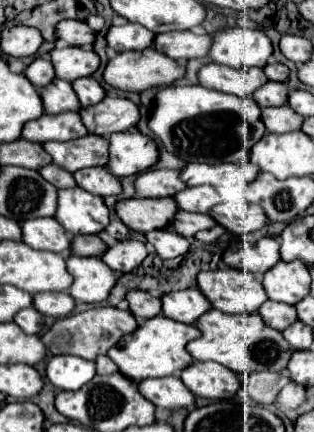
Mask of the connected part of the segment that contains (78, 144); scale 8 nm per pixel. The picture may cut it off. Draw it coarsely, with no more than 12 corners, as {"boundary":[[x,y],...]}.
{"boundary":[[87,134],[47,142],[53,162],[69,172],[107,166],[109,140]]}

